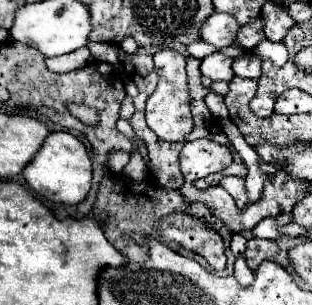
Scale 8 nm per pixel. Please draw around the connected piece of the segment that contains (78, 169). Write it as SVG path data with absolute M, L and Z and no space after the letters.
M52 132L52 136L46 138L44 148L38 150L34 160L24 168L22 174L28 182L28 186L36 194L40 194L56 204L68 204L68 206L80 204L92 188L90 154L88 154L86 146L68 132Z

